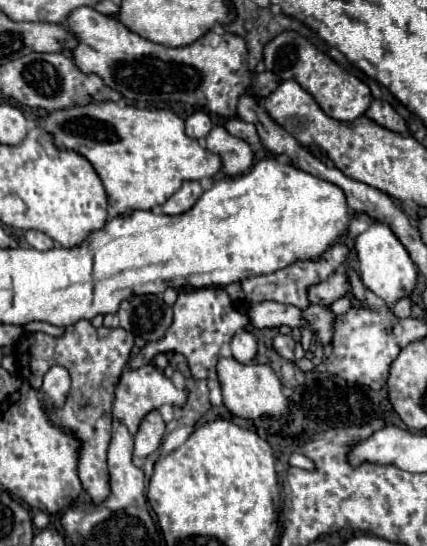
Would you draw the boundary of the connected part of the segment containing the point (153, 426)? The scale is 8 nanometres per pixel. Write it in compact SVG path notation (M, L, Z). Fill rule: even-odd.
M155 409L149 415L145 415L145 419L139 425L139 431L135 435L133 455L137 455L137 457L151 455L161 445L163 435L165 435L165 421L159 415L159 411Z

